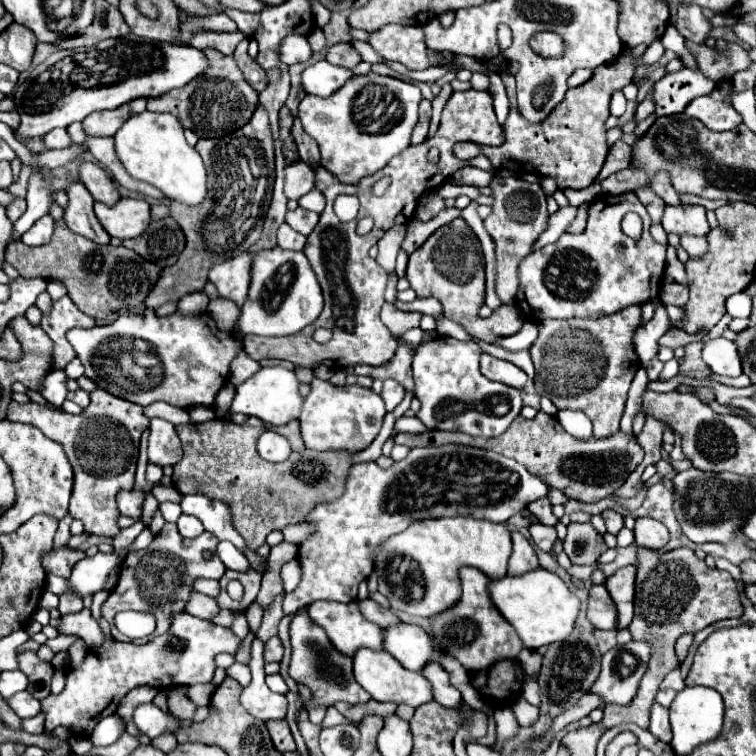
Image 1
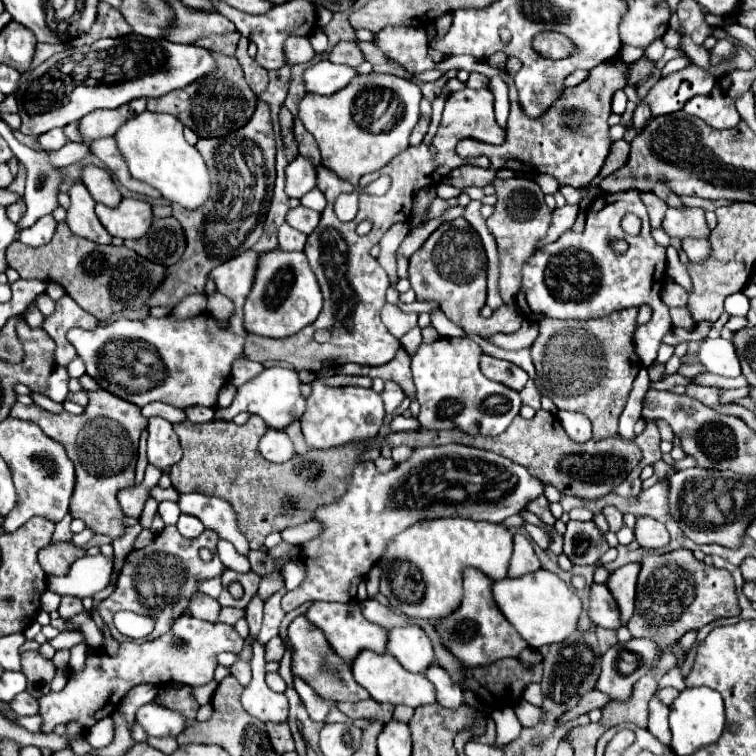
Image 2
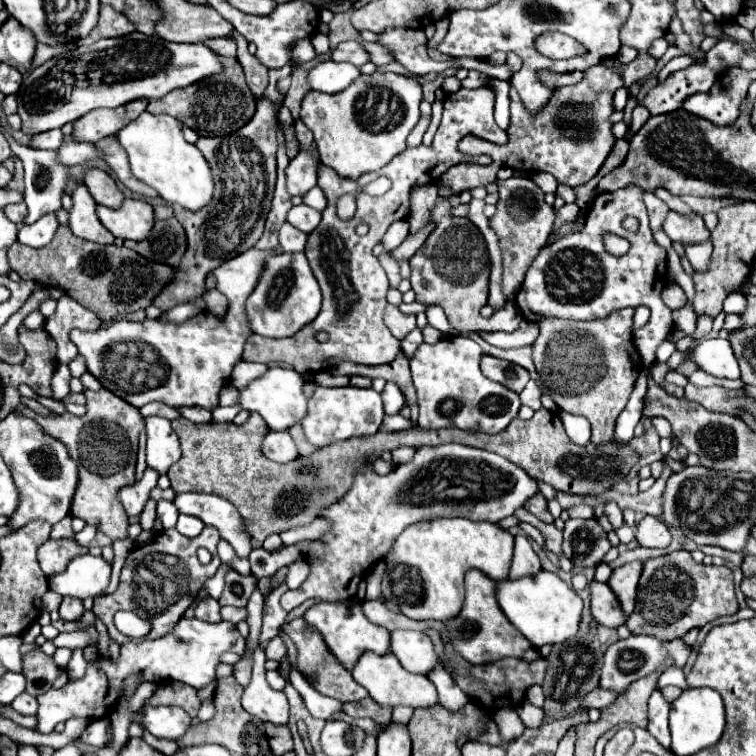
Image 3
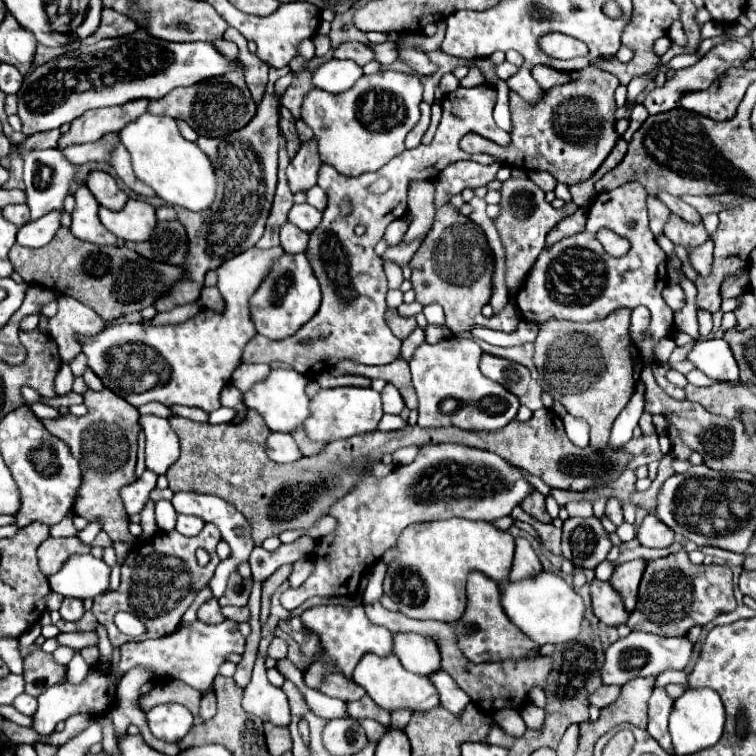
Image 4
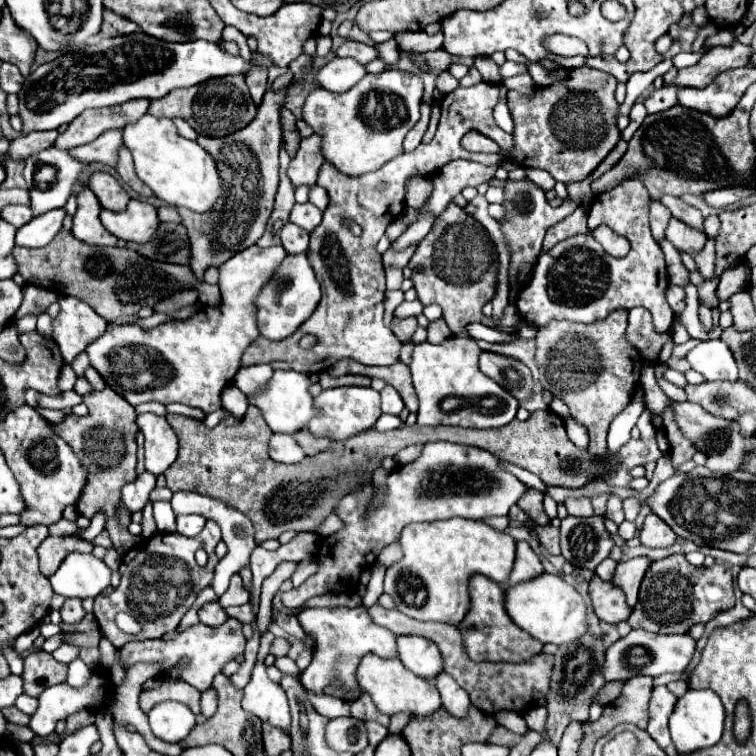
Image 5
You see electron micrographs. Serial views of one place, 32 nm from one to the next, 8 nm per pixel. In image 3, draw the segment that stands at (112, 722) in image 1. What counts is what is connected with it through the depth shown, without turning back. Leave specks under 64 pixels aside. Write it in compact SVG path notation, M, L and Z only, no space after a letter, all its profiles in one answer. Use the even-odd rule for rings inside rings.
M92 722L80 736L80 742L90 746L106 746L108 738L110 738L110 722Z

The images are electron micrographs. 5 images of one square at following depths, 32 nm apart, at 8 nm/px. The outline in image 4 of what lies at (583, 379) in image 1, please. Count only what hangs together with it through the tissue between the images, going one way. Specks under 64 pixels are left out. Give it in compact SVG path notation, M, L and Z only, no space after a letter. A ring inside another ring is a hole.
M624 308L594 322L552 318L540 324L534 342L534 364L540 374L538 384L560 402L568 414L584 418L590 424L590 446L594 450L608 444L612 424L628 404L644 368L644 360L630 338L630 314L632 310Z

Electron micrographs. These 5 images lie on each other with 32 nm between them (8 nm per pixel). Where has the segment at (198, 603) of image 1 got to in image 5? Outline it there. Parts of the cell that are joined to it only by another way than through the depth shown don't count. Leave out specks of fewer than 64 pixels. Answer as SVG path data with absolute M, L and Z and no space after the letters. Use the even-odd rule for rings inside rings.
M216 600L204 604L204 606L198 610L198 616L200 616L200 622L204 622L204 624L208 624L208 626L216 626L216 624L220 626L220 624L224 624L224 620L228 618L228 616L224 614L224 608L222 608Z

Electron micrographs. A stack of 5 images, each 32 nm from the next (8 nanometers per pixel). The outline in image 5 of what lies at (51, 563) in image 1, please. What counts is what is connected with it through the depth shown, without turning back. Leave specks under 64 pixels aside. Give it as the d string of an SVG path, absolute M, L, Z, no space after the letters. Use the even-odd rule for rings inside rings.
M48 536L40 544L40 572L44 576L52 576L70 552L92 552L92 544L84 542L78 536L66 536L66 538Z

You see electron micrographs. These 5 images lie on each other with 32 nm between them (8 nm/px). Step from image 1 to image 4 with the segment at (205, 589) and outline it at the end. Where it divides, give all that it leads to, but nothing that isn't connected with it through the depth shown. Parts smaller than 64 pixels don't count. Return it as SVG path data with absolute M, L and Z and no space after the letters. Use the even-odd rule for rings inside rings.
M176 492L174 498L172 498L172 504L174 504L178 514L194 514L194 516L200 516L204 522L212 522L214 526L218 526L218 530L222 534L222 540L226 540L228 546L232 548L232 556L218 564L214 578L208 582L208 588L212 590L214 598L220 598L224 594L224 590L226 590L228 576L238 568L240 562L248 560L248 556L250 556L252 548L254 548L252 546L252 534L250 534L248 520L230 502L226 502L226 500L218 498L218 496L208 496L208 494L198 494L198 492Z

